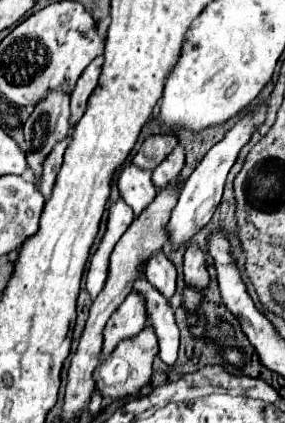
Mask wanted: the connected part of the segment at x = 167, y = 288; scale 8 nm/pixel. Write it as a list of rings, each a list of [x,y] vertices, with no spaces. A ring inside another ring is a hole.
[[[160,253],[160,255],[148,259],[146,277],[166,297],[166,301],[172,299],[172,295],[176,291],[176,269],[166,255]]]

